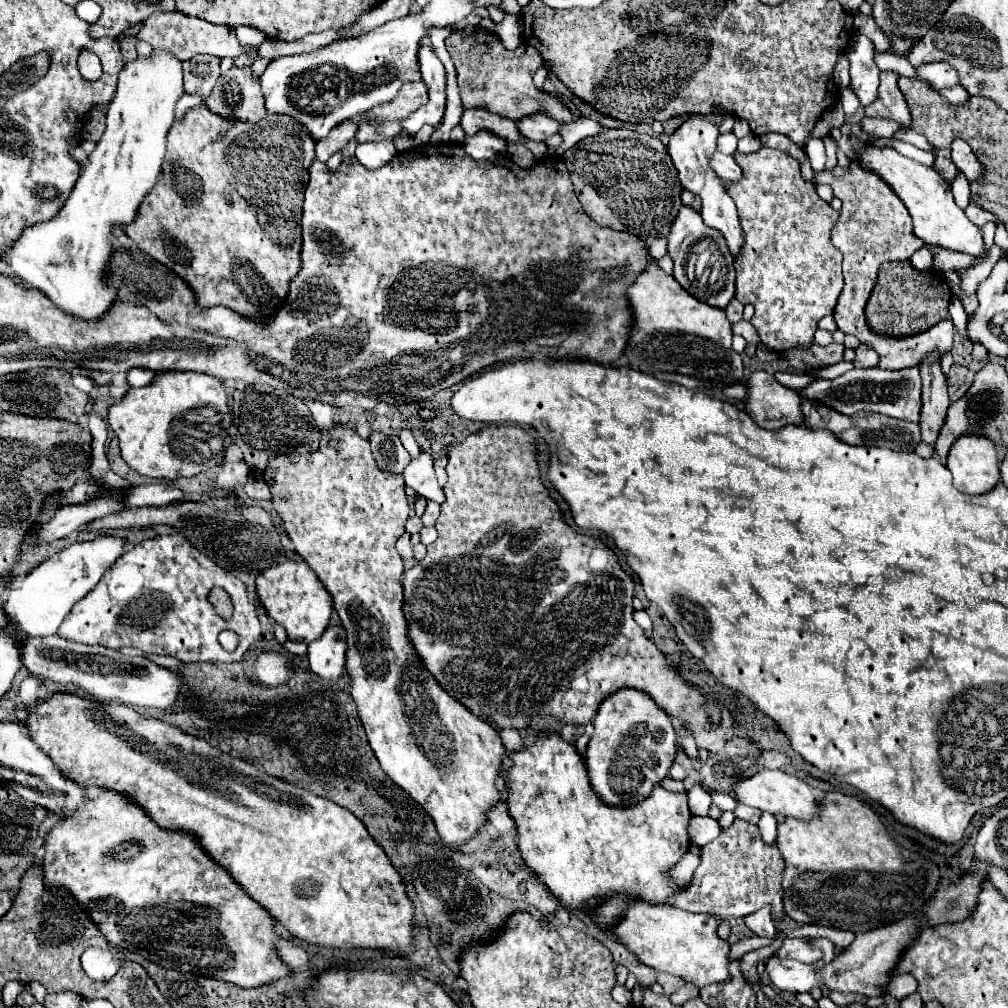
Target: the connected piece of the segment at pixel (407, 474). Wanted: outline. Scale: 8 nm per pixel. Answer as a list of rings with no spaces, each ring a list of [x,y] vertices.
[[[421,453],[419,459],[413,459],[403,471],[403,477],[405,477],[405,485],[415,489],[417,495],[439,503],[443,489],[437,485],[437,477],[433,471],[433,459],[429,453]]]

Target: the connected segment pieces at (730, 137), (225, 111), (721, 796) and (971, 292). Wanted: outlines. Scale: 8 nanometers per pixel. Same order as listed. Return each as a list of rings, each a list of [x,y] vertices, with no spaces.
[[[727,133],[727,135],[719,135],[717,139],[717,151],[719,153],[725,153],[725,155],[733,155],[737,149],[737,137],[733,133]]]
[[[235,67],[223,73],[205,105],[219,117],[229,121],[259,123],[265,117],[265,101],[259,89],[259,79],[251,77],[249,67]]]
[[[709,791],[709,793],[711,793],[713,803],[719,803],[719,807],[723,811],[733,811],[739,805],[739,803],[735,803],[735,797],[731,797],[727,793],[717,793],[717,791]]]
[[[993,245],[993,247],[989,249],[989,253],[983,257],[981,263],[969,267],[961,277],[961,289],[963,290],[961,291],[961,295],[965,295],[965,297],[975,297],[977,285],[979,285],[983,279],[987,279],[987,275],[989,275],[991,269],[995,267],[995,263],[997,263],[999,259],[1003,259],[1003,255],[1005,255],[1005,251],[1003,251],[999,245]]]

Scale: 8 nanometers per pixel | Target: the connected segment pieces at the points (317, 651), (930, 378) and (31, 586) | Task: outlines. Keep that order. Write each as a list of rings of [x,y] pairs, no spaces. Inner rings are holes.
[[[341,625],[327,627],[323,635],[309,643],[311,671],[325,679],[339,679],[345,669],[347,635]]]
[[[929,353],[921,363],[921,379],[923,379],[923,409],[921,409],[921,435],[923,441],[935,447],[935,439],[939,437],[941,425],[947,417],[949,397],[947,397],[947,381],[939,365],[937,353]]]
[[[101,535],[93,541],[79,541],[63,551],[55,553],[51,559],[43,561],[39,567],[35,567],[25,579],[23,587],[17,587],[11,591],[7,603],[5,603],[5,613],[13,621],[15,627],[19,627],[27,635],[55,635],[63,619],[71,613],[71,607],[83,599],[103,573],[123,555],[125,539],[123,537],[113,537],[113,535]]]

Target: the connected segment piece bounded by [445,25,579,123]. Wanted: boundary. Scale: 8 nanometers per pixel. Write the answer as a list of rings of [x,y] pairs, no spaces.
[[[467,25],[451,33],[445,39],[445,45],[457,67],[457,81],[465,109],[487,107],[489,111],[509,117],[513,121],[519,121],[533,113],[545,113],[563,123],[579,119],[571,113],[571,109],[563,103],[561,97],[535,87],[533,75],[543,66],[544,61],[533,45],[521,43],[515,51],[509,51],[503,47],[501,39],[493,31],[487,31],[479,25]]]

